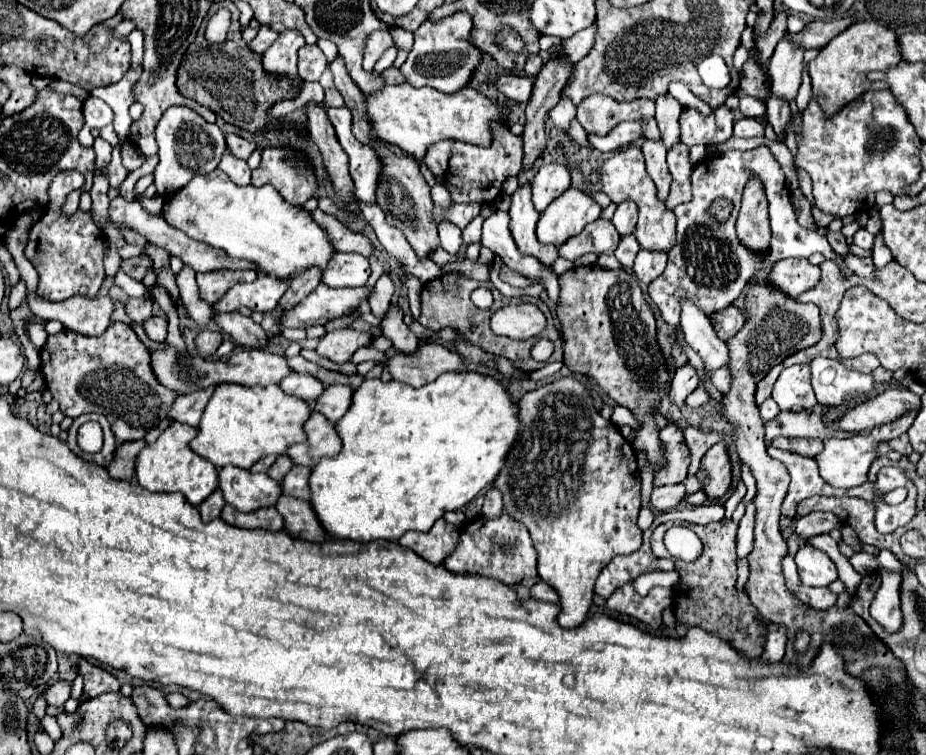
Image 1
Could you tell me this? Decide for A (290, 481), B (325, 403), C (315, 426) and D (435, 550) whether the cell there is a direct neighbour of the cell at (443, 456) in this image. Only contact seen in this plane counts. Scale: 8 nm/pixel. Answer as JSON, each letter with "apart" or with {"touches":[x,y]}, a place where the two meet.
{"A":{"touches":[310,485]},"B":{"touches":[349,406]},"C":{"touches":[338,453]},"D":{"touches":[418,530]}}

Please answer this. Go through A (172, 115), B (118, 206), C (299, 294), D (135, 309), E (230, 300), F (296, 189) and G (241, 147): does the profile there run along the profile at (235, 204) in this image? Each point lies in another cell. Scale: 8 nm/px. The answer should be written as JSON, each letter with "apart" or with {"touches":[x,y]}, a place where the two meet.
{"A":{"touches":[190,181]},"B":{"touches":[209,244]},"C":{"touches":[304,271]},"D":"apart","E":{"touches":[275,277]},"F":{"touches":[278,190]},"G":"apart"}

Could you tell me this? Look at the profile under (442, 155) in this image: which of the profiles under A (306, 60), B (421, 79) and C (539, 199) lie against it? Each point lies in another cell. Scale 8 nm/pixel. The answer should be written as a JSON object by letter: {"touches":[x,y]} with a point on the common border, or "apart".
{"A":"apart","B":"apart","C":"apart"}

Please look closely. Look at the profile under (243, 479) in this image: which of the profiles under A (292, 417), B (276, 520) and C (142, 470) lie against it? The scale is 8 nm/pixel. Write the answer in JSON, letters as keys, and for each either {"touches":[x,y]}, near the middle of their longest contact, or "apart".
{"A":{"touches":[234,465]},"B":{"touches":[248,511]},"C":{"touches":[218,479]}}

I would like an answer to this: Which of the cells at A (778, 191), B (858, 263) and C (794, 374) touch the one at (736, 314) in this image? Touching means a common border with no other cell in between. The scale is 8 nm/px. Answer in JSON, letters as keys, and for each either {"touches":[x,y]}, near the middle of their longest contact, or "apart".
{"A":{"touches":[721,308]},"B":"apart","C":"apart"}

